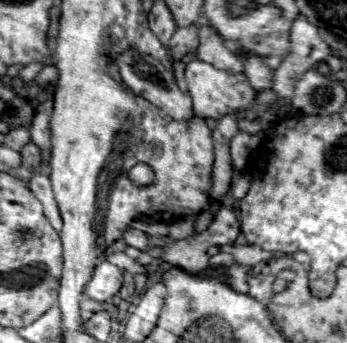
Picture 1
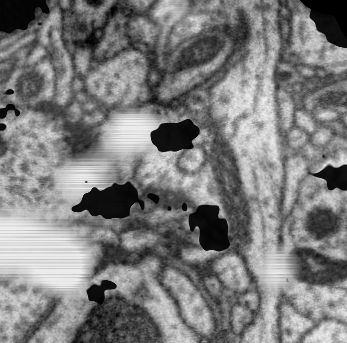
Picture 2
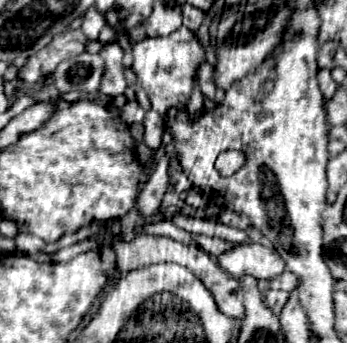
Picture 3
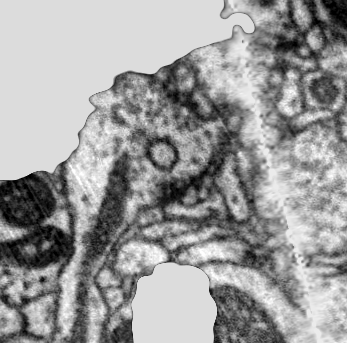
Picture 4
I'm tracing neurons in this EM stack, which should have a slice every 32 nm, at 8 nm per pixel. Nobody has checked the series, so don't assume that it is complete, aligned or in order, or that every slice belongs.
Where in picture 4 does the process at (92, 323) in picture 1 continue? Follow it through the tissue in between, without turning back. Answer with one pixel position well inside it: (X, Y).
(114, 297)

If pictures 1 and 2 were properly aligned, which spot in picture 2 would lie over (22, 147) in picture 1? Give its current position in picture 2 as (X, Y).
(305, 129)

